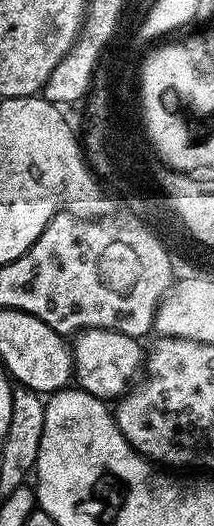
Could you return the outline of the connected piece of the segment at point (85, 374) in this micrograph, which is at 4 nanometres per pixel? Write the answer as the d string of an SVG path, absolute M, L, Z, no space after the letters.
M86 328L72 341L73 375L76 387L106 402L116 401L129 391L143 368L143 344L135 336L106 328Z

